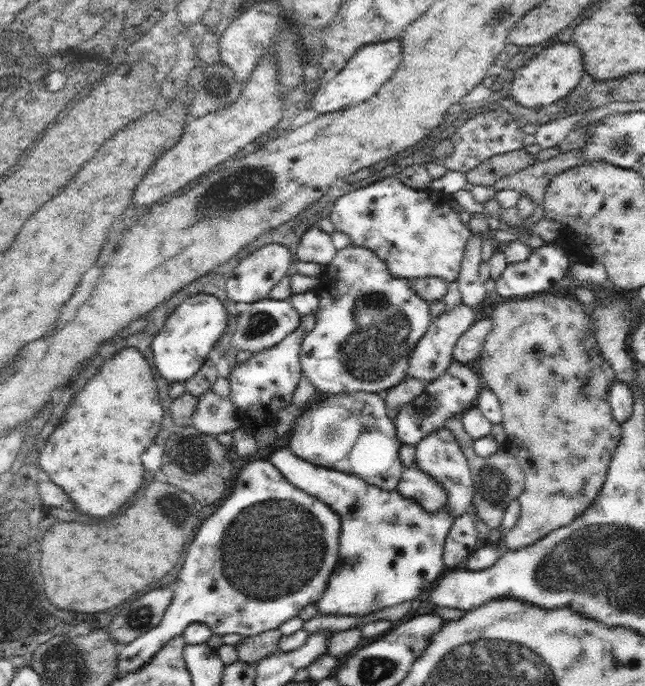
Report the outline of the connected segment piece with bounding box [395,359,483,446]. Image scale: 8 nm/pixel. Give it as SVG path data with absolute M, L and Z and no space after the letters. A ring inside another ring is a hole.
M453 359L448 369L436 380L429 381L424 391L408 404L402 405L396 416L397 438L404 445L415 446L420 440L444 427L446 420L458 412L464 412L478 398L483 383L469 364Z

